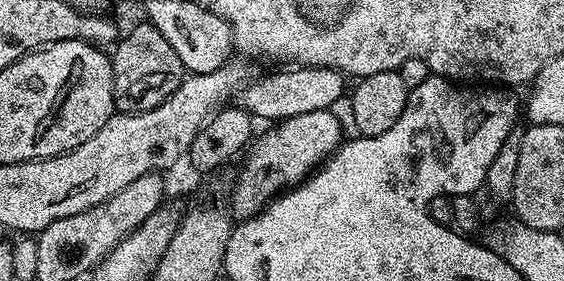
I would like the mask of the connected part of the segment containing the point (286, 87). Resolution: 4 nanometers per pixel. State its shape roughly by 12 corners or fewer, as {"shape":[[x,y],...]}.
{"shape":[[322,66],[277,68],[239,91],[254,119],[329,110],[346,75]]}

